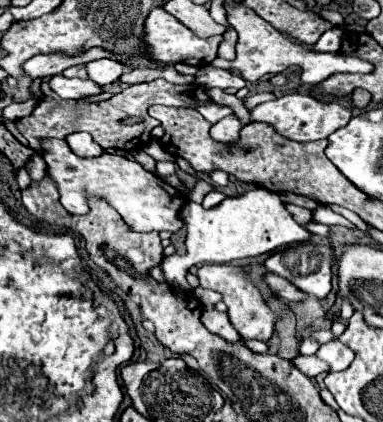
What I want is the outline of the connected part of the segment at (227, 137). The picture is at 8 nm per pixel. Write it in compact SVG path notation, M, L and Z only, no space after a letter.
M231 114L223 120L219 120L213 128L211 128L211 136L219 142L235 142L235 138L239 138L239 130L243 128L243 122Z

